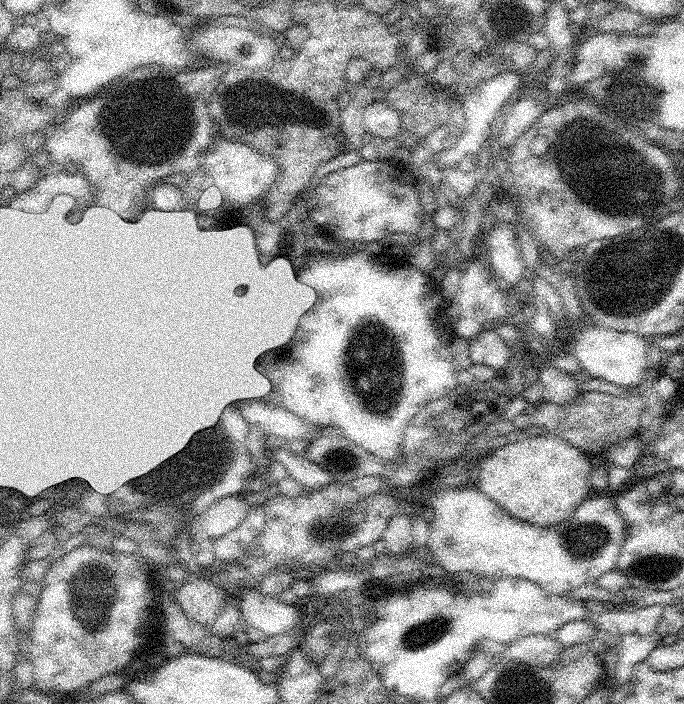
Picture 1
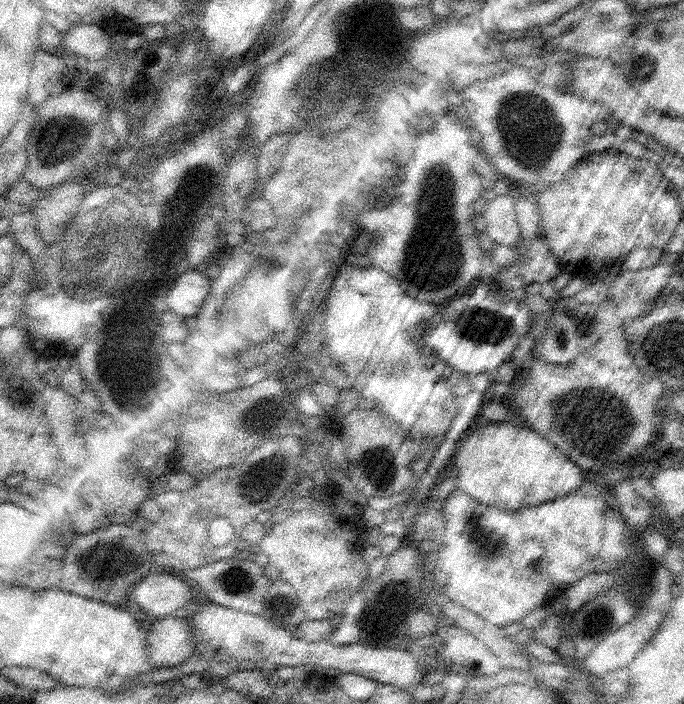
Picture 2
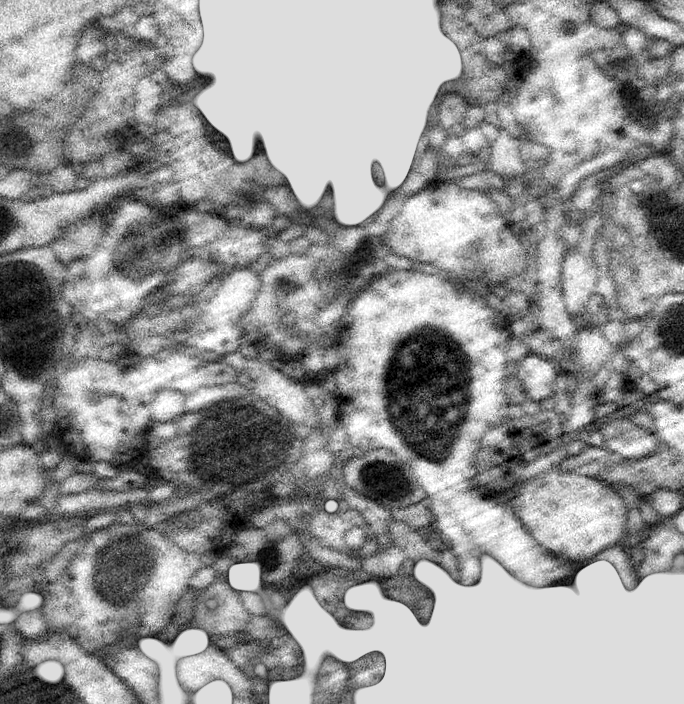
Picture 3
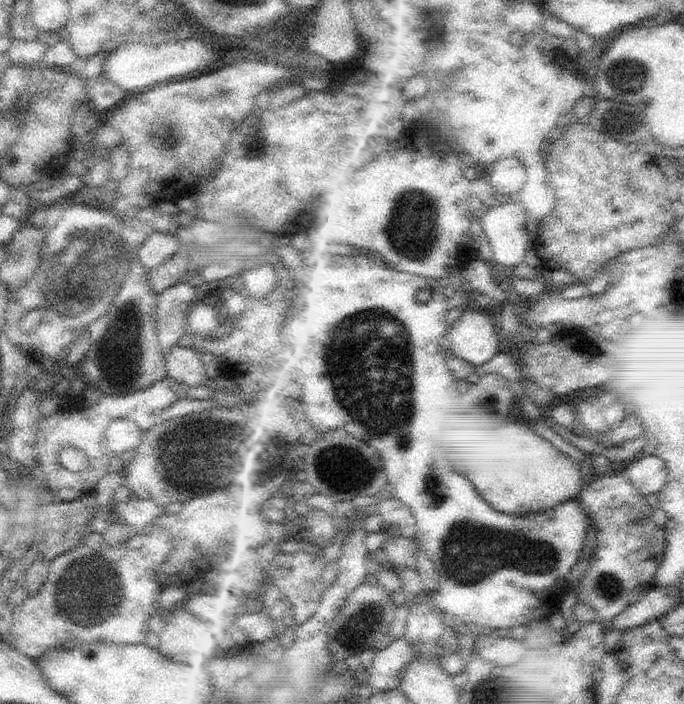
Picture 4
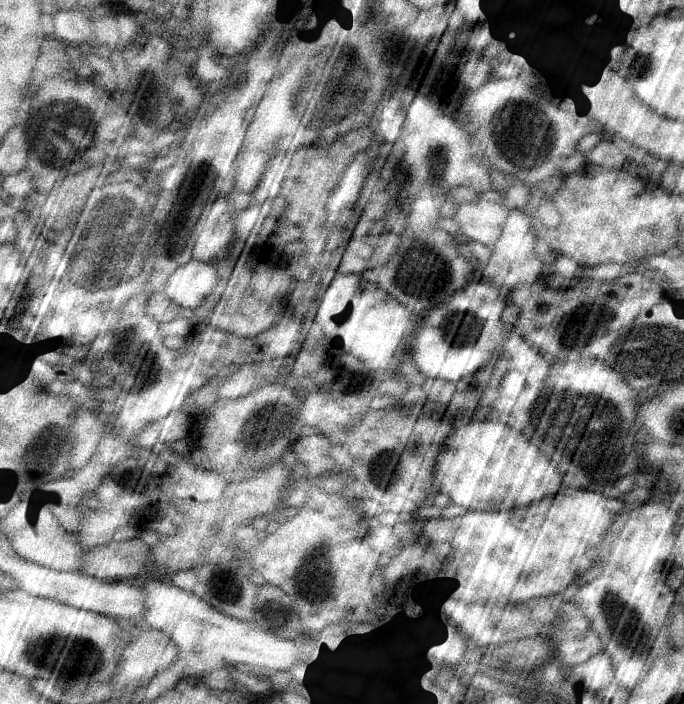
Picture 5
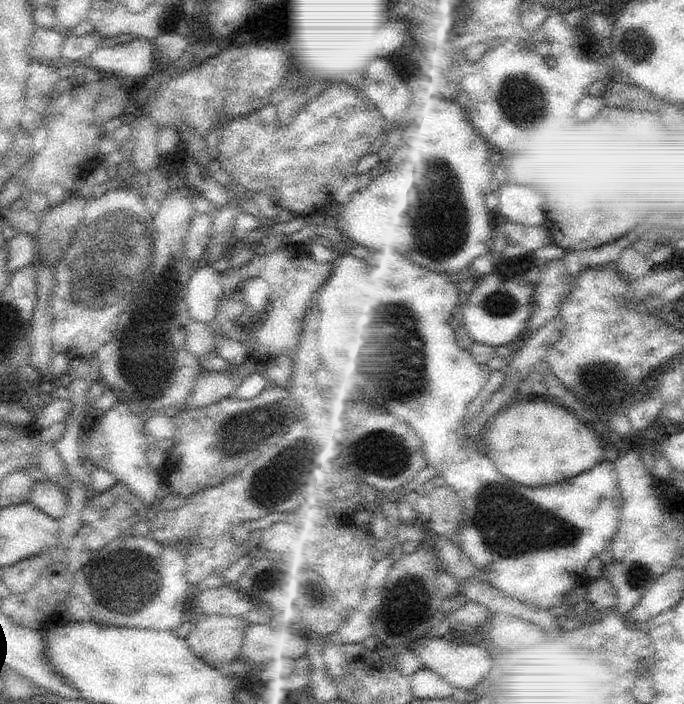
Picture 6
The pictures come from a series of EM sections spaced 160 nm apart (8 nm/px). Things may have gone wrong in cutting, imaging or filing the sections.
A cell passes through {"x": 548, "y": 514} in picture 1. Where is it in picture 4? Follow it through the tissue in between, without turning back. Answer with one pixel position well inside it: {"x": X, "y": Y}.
{"x": 519, "y": 473}

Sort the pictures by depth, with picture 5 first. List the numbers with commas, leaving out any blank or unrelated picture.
5, 2, 6, 4, 3, 1

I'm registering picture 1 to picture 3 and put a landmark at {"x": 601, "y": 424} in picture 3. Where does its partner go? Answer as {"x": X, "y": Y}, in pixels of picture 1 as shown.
{"x": 546, "y": 377}

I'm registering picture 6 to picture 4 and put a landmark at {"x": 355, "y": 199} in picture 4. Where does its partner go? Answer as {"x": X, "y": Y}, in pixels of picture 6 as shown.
{"x": 380, "y": 198}

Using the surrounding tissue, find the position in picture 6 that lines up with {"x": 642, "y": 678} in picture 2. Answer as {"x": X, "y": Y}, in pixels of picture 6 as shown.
{"x": 674, "y": 641}

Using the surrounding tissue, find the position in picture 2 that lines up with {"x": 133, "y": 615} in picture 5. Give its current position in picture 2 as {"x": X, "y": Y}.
{"x": 138, "y": 609}

